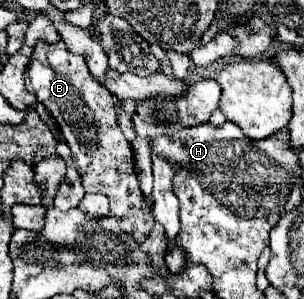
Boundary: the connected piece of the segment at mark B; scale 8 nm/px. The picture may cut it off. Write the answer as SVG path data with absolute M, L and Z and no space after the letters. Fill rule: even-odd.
M63 41L55 45L37 43L25 71L25 87L37 95L37 99L57 121L57 127L71 149L85 191L105 193L111 201L111 215L119 219L121 229L133 235L137 243L143 243L155 221L151 213L145 211L143 193L133 169L131 145L117 125L113 95L103 85L93 81L85 57L69 53Z

